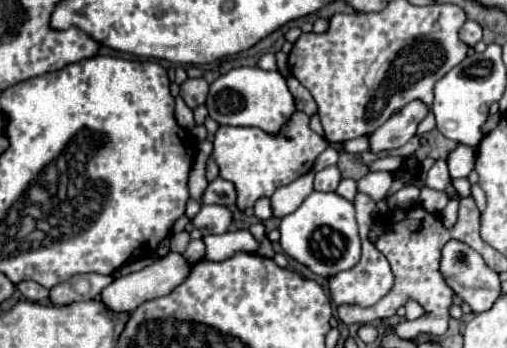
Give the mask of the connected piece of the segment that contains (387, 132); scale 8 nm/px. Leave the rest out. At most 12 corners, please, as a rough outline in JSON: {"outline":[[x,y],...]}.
{"outline":[[410,102],[368,136],[370,152],[404,146],[428,114]]}

